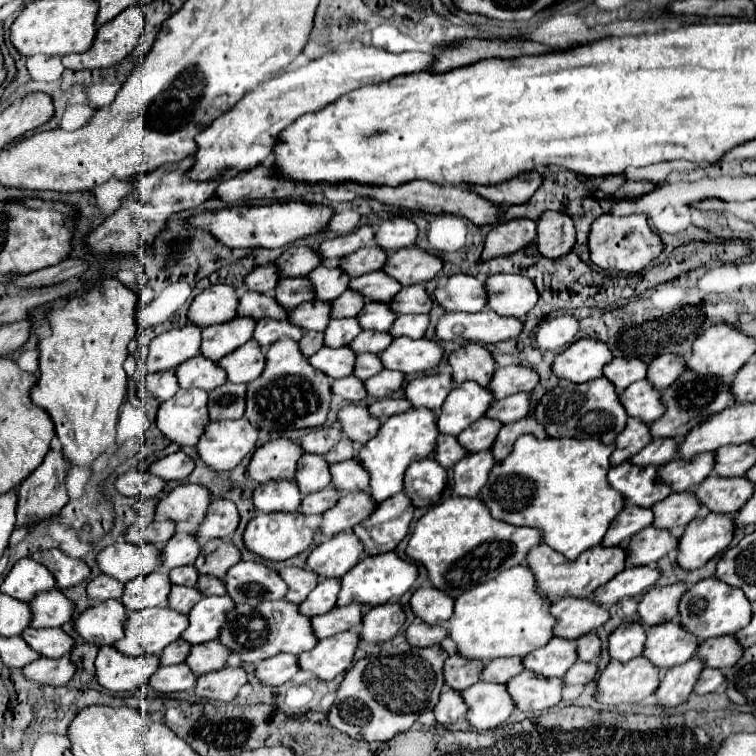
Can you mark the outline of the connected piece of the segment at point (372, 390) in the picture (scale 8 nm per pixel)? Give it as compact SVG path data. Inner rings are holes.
M379 371L377 375L369 377L365 381L365 391L369 397L373 399L381 399L381 397L389 397L389 395L395 395L399 393L399 389L403 387L403 379L405 375L399 373L399 371Z

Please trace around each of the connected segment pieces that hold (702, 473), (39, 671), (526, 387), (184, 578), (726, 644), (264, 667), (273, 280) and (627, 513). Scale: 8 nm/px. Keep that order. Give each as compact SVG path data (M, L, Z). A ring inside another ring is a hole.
M713 453L695 455L689 461L673 459L671 463L659 467L659 481L669 483L671 491L695 489L713 469Z
M39 657L33 663L25 665L21 671L29 681L57 687L57 685L65 685L75 675L75 665L69 661L69 657L61 657L61 659Z
M507 365L493 373L489 391L493 391L495 399L505 399L515 393L531 393L537 383L539 375L533 369L523 365Z
M193 565L177 567L177 569L173 569L173 571L169 573L169 581L171 581L173 585L185 585L185 587L195 587L197 577L199 577L199 573L197 573L197 569L195 569Z
M731 635L713 637L713 639L703 639L697 645L697 655L699 659L703 659L705 667L725 669L737 663L737 659L741 659L743 647L739 647L739 643Z
M289 653L275 655L273 659L265 659L255 665L255 677L259 679L259 683L271 685L271 687L287 683L297 671L299 671L297 657Z
M265 265L265 267L255 267L247 277L245 277L245 287L249 291L257 291L263 295L271 295L275 285L279 281L277 267L275 265Z
M625 505L617 519L609 525L609 531L605 533L605 539L601 541L601 547L615 547L617 543L623 543L625 539L633 537L641 529L649 527L653 523L653 511L645 507L633 507Z

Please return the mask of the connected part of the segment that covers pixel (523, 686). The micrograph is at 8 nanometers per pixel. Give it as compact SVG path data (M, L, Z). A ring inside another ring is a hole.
M523 671L507 683L507 689L515 709L531 713L555 707L561 701L561 685L561 679L547 679L533 675L531 671Z

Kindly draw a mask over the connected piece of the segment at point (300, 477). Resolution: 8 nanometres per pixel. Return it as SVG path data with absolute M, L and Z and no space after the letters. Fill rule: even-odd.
M303 453L301 455L301 463L297 463L297 475L295 481L301 489L303 495L315 493L325 489L331 483L329 477L329 465L321 455L311 455L311 453Z

